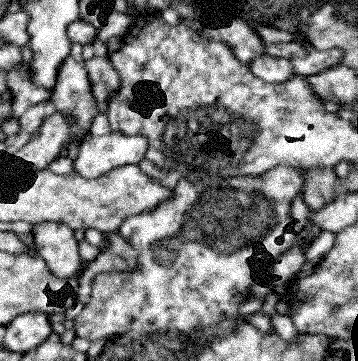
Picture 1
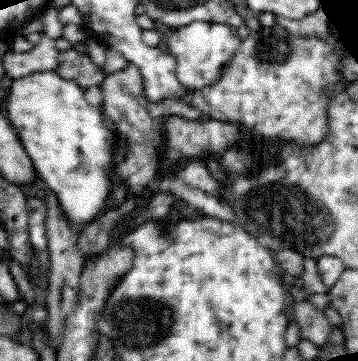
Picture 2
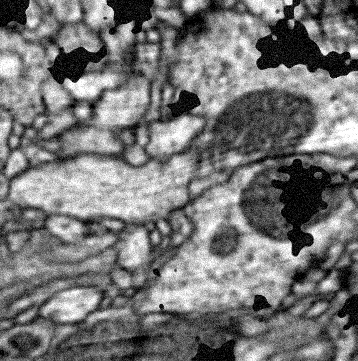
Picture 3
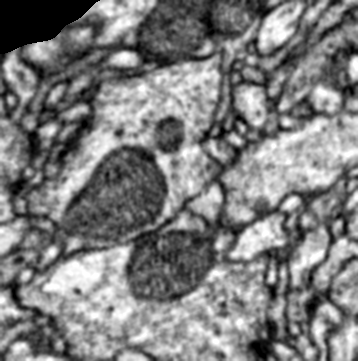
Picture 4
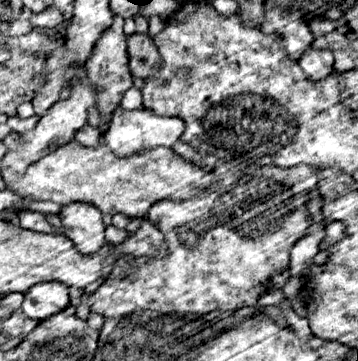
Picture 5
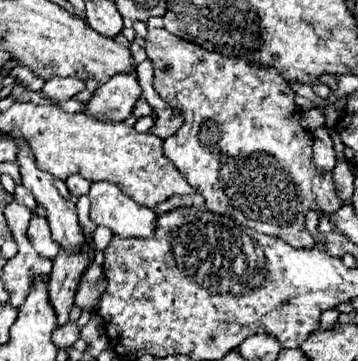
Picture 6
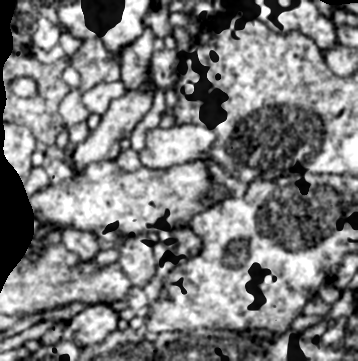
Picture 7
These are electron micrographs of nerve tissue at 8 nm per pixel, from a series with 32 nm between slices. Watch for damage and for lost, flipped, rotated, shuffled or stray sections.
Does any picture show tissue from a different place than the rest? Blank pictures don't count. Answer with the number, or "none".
2

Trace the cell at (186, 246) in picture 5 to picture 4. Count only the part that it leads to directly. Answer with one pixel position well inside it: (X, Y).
(144, 142)

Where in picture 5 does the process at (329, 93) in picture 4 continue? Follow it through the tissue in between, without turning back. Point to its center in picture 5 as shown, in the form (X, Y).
(30, 221)

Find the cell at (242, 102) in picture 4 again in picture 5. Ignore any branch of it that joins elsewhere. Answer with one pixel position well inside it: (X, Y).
(82, 224)

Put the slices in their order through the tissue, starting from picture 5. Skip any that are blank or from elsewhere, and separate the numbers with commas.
5, 1, 6, 7, 3, 4

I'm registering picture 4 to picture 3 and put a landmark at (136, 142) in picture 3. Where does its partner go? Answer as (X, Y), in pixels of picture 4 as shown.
(295, 218)

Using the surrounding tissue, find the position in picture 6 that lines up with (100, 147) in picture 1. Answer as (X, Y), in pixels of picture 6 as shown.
(109, 215)

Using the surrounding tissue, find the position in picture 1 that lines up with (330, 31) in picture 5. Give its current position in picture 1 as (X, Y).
(285, 44)

